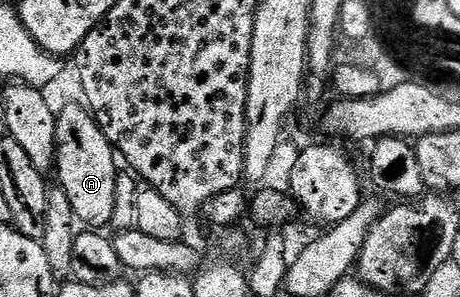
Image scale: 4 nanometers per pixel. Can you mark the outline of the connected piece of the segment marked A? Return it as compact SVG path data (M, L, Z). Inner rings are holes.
M83 103L66 107L56 118L56 167L55 175L60 175L58 187L66 190L66 198L70 198L70 207L74 209L77 221L88 230L104 230L114 218L114 190L118 175L118 153L106 138L103 128Z

